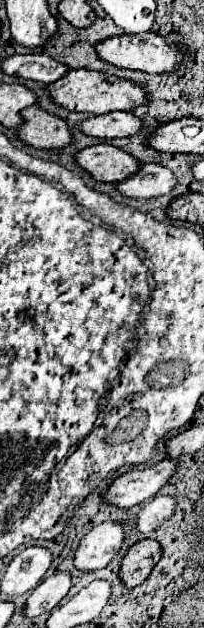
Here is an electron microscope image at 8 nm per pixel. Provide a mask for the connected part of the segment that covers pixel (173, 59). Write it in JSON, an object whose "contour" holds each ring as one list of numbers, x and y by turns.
{"contour":[[137,33,137,35,117,35,117,37,109,37,103,39,95,45,95,51,99,55,99,59,115,65,115,67,123,67,123,69,139,69,145,73,169,73,173,69,179,67,183,53,179,47,167,43,161,35,157,33]]}

